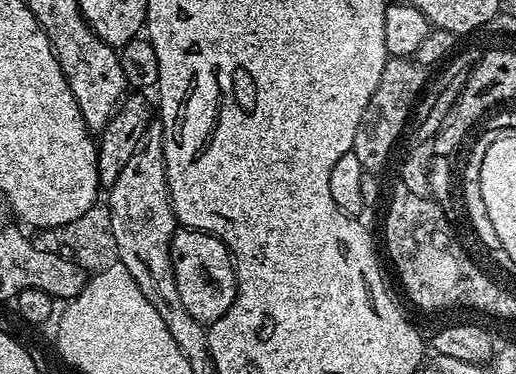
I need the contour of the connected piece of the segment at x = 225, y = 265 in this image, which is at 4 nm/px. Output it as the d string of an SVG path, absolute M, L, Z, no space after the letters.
M180 227L171 240L171 265L175 271L177 294L185 302L185 310L205 326L217 322L233 306L239 292L235 262L230 250L218 238L197 228Z

